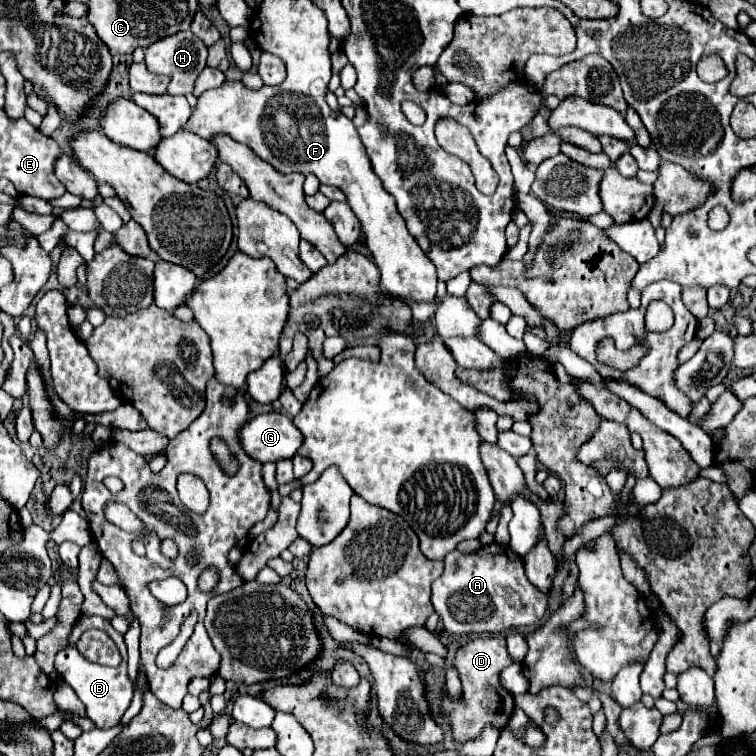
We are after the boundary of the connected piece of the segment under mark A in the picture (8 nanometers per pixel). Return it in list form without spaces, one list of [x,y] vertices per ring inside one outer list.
[[[492,543],[476,553],[460,553],[454,549],[444,557],[444,565],[442,577],[432,583],[432,605],[448,633],[502,633],[542,619],[548,605],[548,595],[538,593],[536,605],[538,589],[528,581],[522,557],[512,553],[508,545]]]

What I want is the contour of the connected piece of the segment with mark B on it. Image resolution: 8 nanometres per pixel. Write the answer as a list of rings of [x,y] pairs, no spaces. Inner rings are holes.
[[[80,617],[70,633],[68,645],[56,655],[54,661],[56,671],[60,673],[60,677],[76,691],[78,699],[84,703],[86,707],[86,715],[96,723],[96,727],[100,729],[110,729],[114,725],[118,725],[120,717],[124,715],[124,711],[130,707],[132,695],[134,695],[134,683],[128,677],[128,655],[126,655],[126,645],[124,645],[124,635],[120,635],[118,631],[114,631],[114,627],[110,625],[110,621],[102,619],[102,617]],[[86,629],[104,629],[108,631],[108,635],[114,635],[114,643],[118,645],[120,653],[122,653],[122,663],[118,667],[104,667],[104,665],[94,665],[90,661],[86,661],[78,649],[76,649],[76,641],[80,639],[80,635]]]

